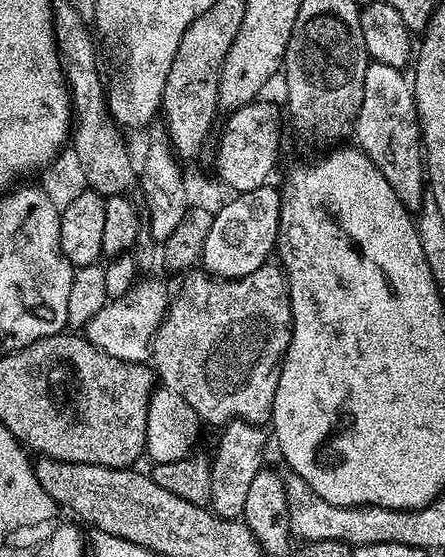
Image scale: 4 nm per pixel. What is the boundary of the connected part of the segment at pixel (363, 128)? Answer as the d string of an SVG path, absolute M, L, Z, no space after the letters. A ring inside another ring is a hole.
M378 62L367 68L363 104L359 104L359 116L353 126L352 137L371 164L383 172L387 184L395 188L395 196L399 196L401 203L409 211L416 211L427 195L427 167L423 161L421 123L417 121L413 88L402 71Z

